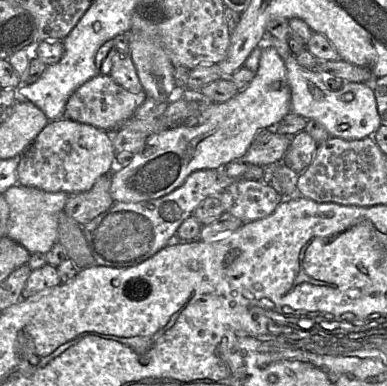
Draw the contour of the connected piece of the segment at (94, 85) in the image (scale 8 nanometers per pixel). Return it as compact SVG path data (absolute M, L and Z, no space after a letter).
M98 74L77 88L69 97L64 118L91 125L106 132L113 132L133 117L136 109L146 98L147 95L143 90L132 93L118 85L110 75Z

